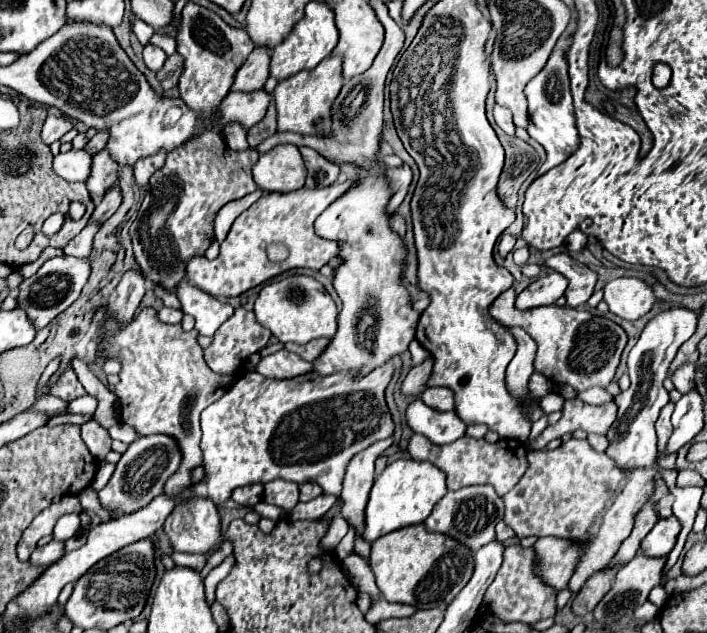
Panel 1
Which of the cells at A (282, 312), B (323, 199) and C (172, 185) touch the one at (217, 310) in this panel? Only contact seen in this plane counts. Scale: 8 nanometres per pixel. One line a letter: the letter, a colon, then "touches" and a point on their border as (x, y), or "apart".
A: apart
B: touches (204, 291)
C: touches (177, 283)

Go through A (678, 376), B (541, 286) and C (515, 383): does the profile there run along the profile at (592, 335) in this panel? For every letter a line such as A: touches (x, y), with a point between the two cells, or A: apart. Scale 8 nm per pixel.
A: apart
B: touches (530, 308)
C: touches (532, 339)

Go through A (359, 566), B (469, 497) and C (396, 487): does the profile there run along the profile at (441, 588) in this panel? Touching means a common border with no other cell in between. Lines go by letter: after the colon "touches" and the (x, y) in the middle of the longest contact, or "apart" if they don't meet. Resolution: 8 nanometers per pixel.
A: touches (375, 580)
B: touches (448, 537)
C: touches (396, 529)

